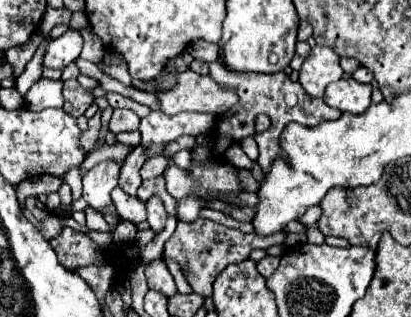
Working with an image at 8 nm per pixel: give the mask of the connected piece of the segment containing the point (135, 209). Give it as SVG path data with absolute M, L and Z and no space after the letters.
M119 187L111 193L111 197L113 197L113 203L115 203L117 213L121 217L125 217L125 219L129 219L133 223L141 223L141 221L147 219L145 203L139 201L137 197L131 197L131 195L123 193L123 189L119 189Z

